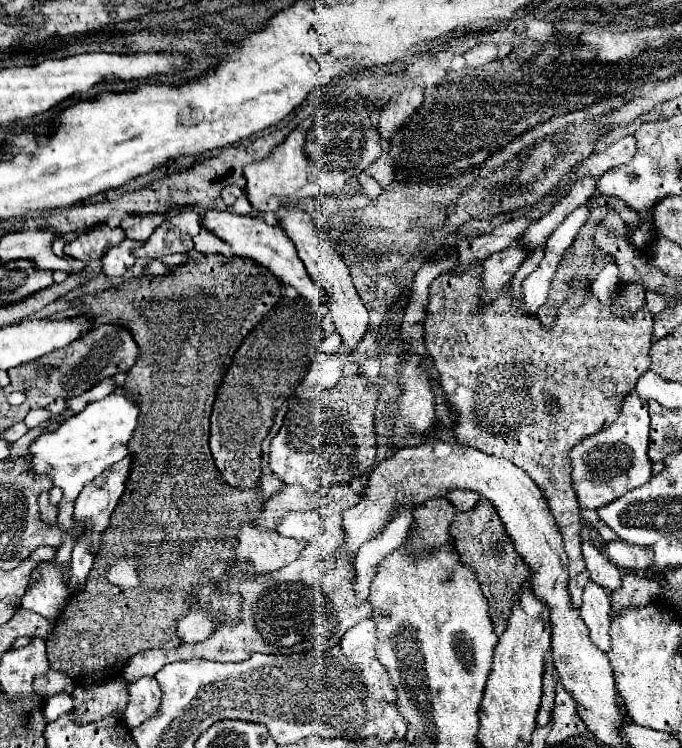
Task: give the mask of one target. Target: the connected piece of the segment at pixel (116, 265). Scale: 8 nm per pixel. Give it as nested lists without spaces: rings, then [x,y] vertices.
[[[125,239],[120,246],[108,250],[102,258],[102,274],[104,276],[122,276],[128,268],[136,264],[132,249],[142,246],[143,243]]]

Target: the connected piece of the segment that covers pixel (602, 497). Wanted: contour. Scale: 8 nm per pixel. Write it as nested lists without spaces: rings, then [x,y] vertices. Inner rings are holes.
[[[632,390],[620,406],[618,418],[600,432],[586,436],[570,450],[572,462],[572,490],[576,492],[578,504],[582,508],[600,508],[608,502],[614,502],[632,488],[642,486],[652,476],[648,460],[648,404]]]

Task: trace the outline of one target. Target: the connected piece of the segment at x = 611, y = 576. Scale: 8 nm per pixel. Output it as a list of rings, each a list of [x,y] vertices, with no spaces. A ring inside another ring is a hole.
[[[582,542],[582,556],[584,556],[586,568],[590,572],[590,580],[594,584],[608,588],[612,592],[622,586],[618,568],[614,564],[610,564],[610,560],[600,550],[596,550],[590,542]]]

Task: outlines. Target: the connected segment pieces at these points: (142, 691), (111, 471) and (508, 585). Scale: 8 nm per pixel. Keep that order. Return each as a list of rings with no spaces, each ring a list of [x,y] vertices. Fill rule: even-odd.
[[[142,676],[130,684],[130,700],[126,706],[126,726],[134,728],[142,722],[156,716],[162,700],[162,692],[158,682],[152,676]]]
[[[128,454],[126,458],[112,464],[108,470],[104,470],[100,476],[90,480],[80,492],[80,498],[76,500],[74,518],[78,522],[82,520],[86,522],[86,530],[90,530],[92,534],[94,550],[98,550],[100,536],[108,528],[108,520],[120,496],[126,490],[130,468],[132,468],[132,456]]]
[[[480,498],[470,512],[456,514],[456,522],[452,522],[450,526],[450,538],[466,566],[470,566],[476,572],[476,582],[480,582],[482,594],[490,606],[488,614],[494,626],[494,634],[500,636],[512,612],[514,596],[530,576],[528,566],[522,558],[516,558],[516,550],[512,550],[512,542],[504,538],[504,530],[500,530],[500,520],[486,498]]]

